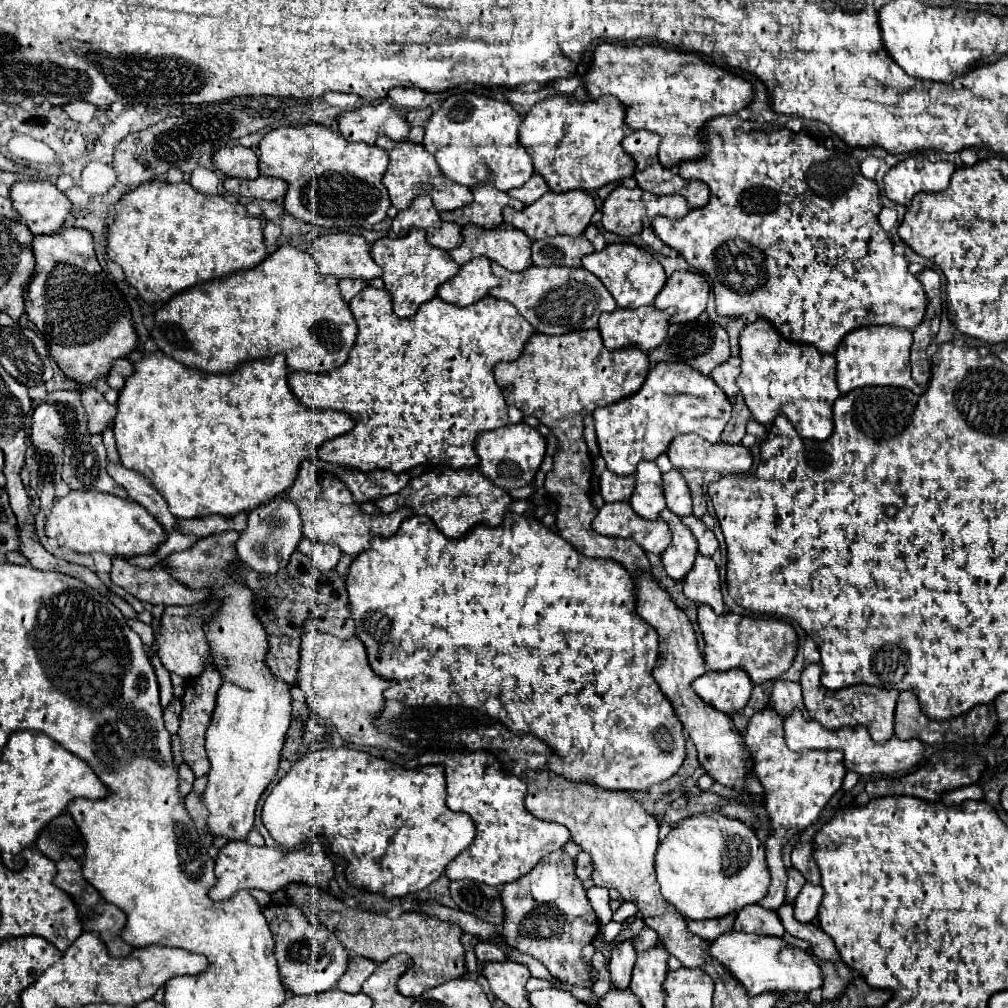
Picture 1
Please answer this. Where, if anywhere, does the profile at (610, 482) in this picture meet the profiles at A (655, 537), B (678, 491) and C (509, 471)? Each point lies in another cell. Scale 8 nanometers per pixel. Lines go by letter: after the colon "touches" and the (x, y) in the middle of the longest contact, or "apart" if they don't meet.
A: touches (617, 501)
B: apart
C: apart

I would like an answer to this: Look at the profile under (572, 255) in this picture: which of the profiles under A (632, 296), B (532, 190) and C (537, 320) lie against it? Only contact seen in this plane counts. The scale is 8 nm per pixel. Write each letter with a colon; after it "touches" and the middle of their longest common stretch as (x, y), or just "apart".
A: touches (585, 256)
B: apart
C: touches (556, 265)

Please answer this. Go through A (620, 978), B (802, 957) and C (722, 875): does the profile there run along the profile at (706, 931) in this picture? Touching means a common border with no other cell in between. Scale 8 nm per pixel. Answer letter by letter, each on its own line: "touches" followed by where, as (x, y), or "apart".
A: apart
B: touches (720, 934)
C: touches (710, 918)

